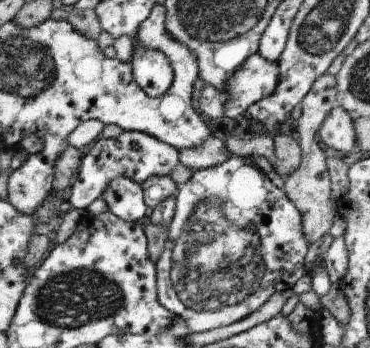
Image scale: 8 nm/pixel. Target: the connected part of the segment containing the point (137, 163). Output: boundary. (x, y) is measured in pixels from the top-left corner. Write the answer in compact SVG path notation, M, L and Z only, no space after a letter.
M123 130L115 138L99 138L83 151L77 180L70 186L69 202L74 208L88 210L108 190L110 183L118 177L128 177L144 184L150 177L171 176L181 165L181 153L177 148L149 133Z

